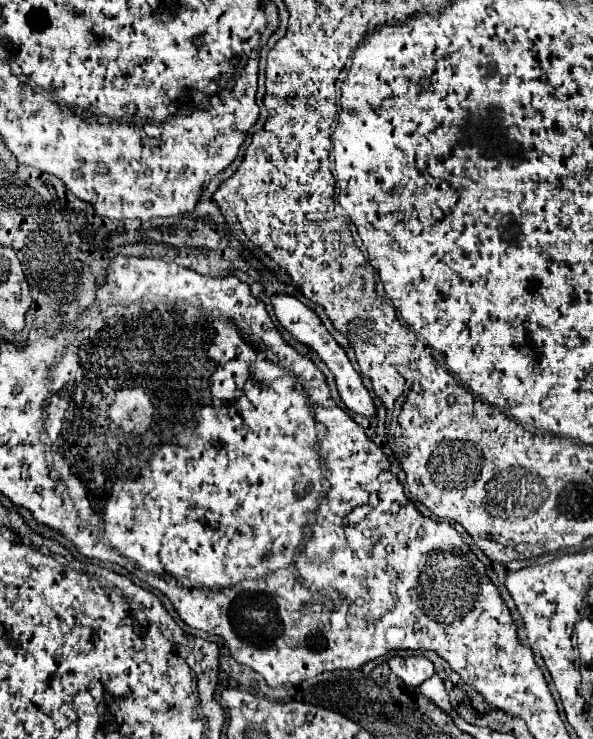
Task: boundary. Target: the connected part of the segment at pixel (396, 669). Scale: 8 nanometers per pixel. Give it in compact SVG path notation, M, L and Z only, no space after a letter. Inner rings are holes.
M398 654L388 660L388 666L406 686L414 688L434 674L432 662L426 656L416 656L416 654Z

